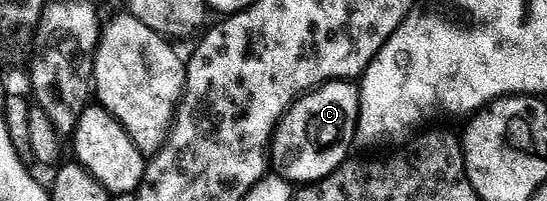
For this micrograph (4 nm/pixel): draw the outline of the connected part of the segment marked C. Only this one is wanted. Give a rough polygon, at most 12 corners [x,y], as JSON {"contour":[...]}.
{"contour":[[325,82],[288,109],[274,166],[315,184],[349,161],[360,88]]}

